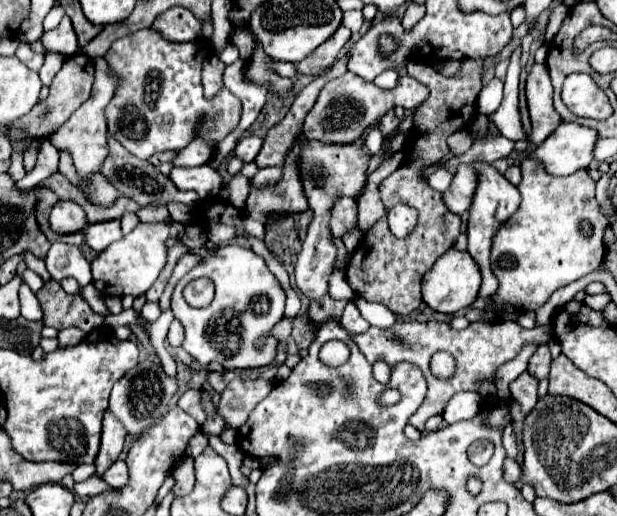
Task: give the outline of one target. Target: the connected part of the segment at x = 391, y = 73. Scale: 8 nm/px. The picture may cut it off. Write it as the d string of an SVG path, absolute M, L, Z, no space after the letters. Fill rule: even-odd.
M387 68L387 70L383 70L373 82L379 86L379 88L393 88L395 86L395 82L397 82L397 72L393 70L393 68Z

